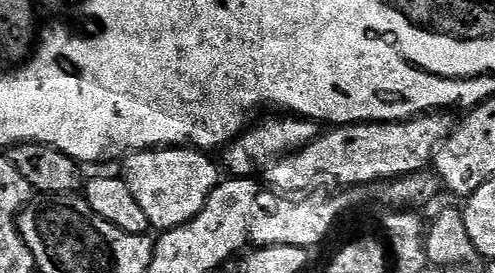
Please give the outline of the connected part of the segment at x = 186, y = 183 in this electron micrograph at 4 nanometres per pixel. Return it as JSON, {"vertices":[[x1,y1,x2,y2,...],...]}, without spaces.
{"vertices":[[168,146,156,150,139,150,125,159,124,177,140,209,148,215,155,231,171,230,192,220,204,208,208,196,220,181,209,153,193,148]]}

